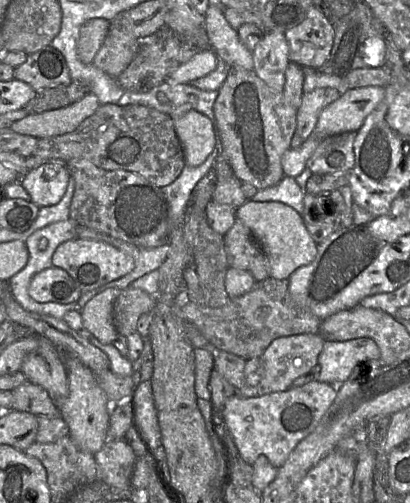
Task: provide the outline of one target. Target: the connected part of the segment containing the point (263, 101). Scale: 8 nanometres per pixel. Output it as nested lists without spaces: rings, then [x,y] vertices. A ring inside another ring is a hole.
[[[231,67],[224,83],[218,90],[213,111],[222,145],[220,155],[223,154],[228,159],[237,178],[242,182],[250,183],[257,190],[278,184],[284,177],[281,159],[291,147],[297,121],[297,110],[283,104],[283,93],[271,89],[257,76],[254,70],[248,71]]]

